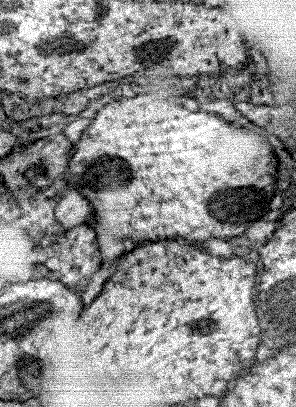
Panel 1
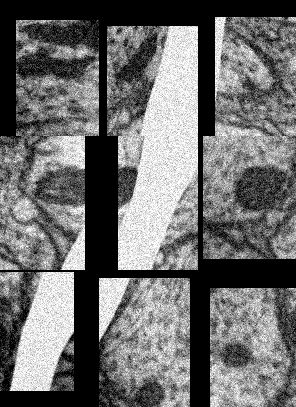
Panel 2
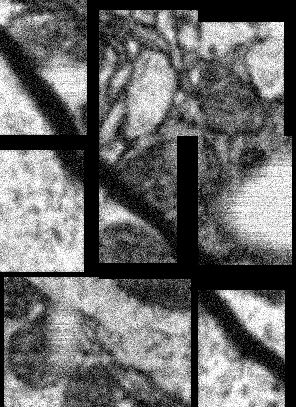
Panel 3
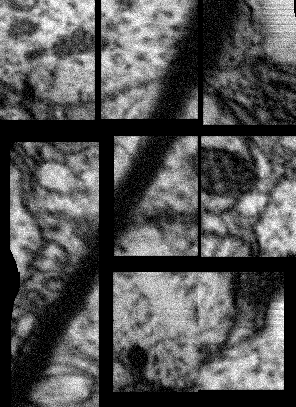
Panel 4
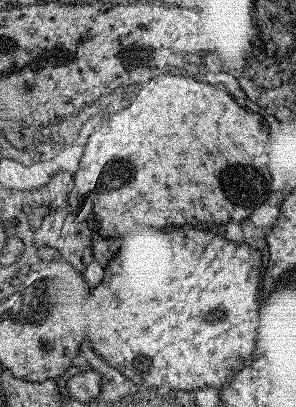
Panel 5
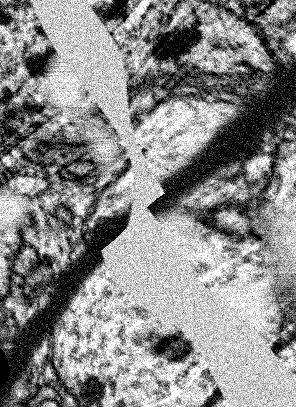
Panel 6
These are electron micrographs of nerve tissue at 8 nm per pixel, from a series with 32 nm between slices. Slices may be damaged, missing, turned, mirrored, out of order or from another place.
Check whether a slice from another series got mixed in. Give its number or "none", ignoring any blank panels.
3

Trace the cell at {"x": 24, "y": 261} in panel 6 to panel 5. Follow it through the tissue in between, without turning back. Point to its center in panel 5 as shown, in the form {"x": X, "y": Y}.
{"x": 13, "y": 252}

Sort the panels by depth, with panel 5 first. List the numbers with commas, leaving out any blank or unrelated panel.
5, 4, 1, 6, 2

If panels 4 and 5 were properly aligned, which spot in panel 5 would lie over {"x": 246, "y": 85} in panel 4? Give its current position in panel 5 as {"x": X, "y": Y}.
{"x": 290, "y": 98}

